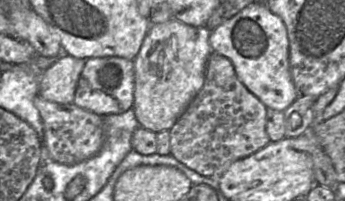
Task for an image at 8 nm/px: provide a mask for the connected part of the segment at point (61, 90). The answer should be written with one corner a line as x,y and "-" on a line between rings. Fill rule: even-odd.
61,54
39,79
39,94
43,99
59,104
73,103
84,59

